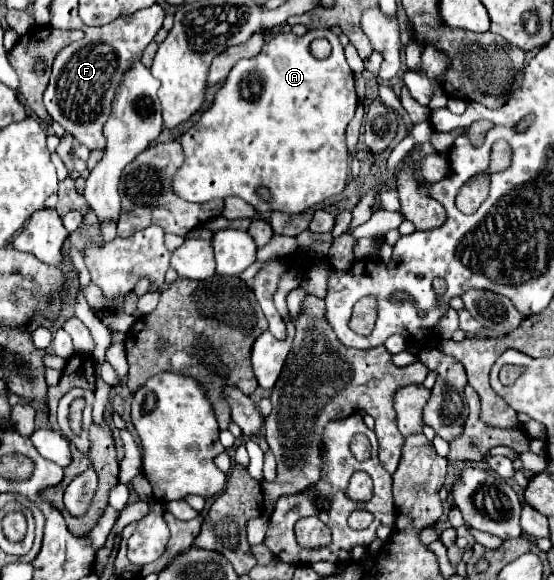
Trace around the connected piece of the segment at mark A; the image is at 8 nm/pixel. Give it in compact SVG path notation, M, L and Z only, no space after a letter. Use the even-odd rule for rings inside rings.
M327 28L309 30L305 36L279 34L271 38L257 58L239 60L229 72L225 84L215 94L213 106L203 112L201 120L181 136L185 162L175 172L171 188L187 202L209 202L213 198L237 196L251 204L259 214L273 210L297 214L309 208L321 206L329 198L343 192L347 182L347 144L345 128L351 122L357 108L355 78L345 60L343 46ZM315 38L327 38L331 42L331 56L317 60L309 46ZM257 188L269 188L273 200L267 204L257 198Z

